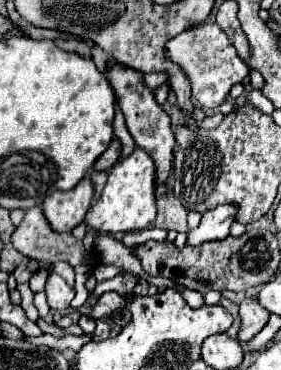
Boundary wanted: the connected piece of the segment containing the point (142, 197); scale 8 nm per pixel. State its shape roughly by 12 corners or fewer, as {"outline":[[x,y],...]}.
{"outline":[[135,148],[109,170],[85,224],[135,232],[157,218],[155,162]]}

